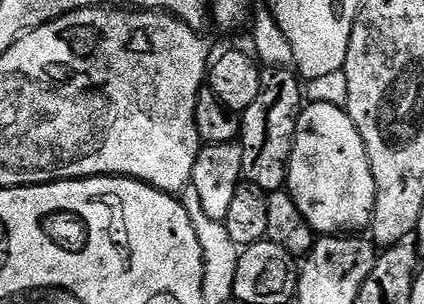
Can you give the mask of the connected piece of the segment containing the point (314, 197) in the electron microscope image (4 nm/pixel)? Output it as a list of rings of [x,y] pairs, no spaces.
[[[312,103],[303,107],[298,116],[294,149],[290,155],[288,191],[315,234],[358,234],[361,233],[361,228],[362,231],[369,229],[370,221],[374,219],[376,182],[372,178],[370,159],[358,127],[345,108]]]

